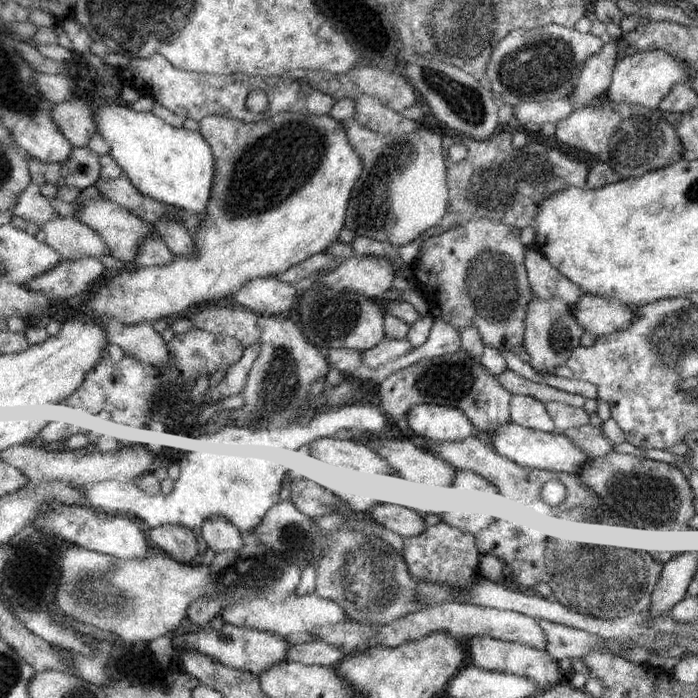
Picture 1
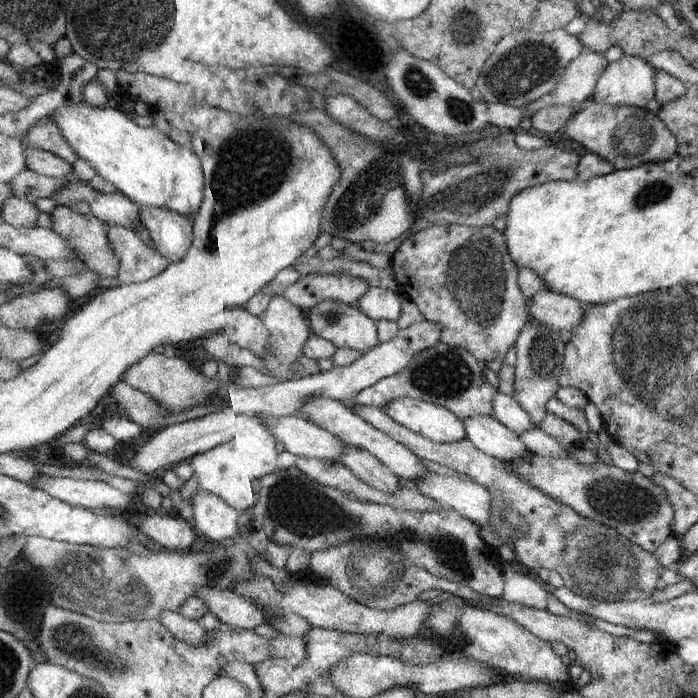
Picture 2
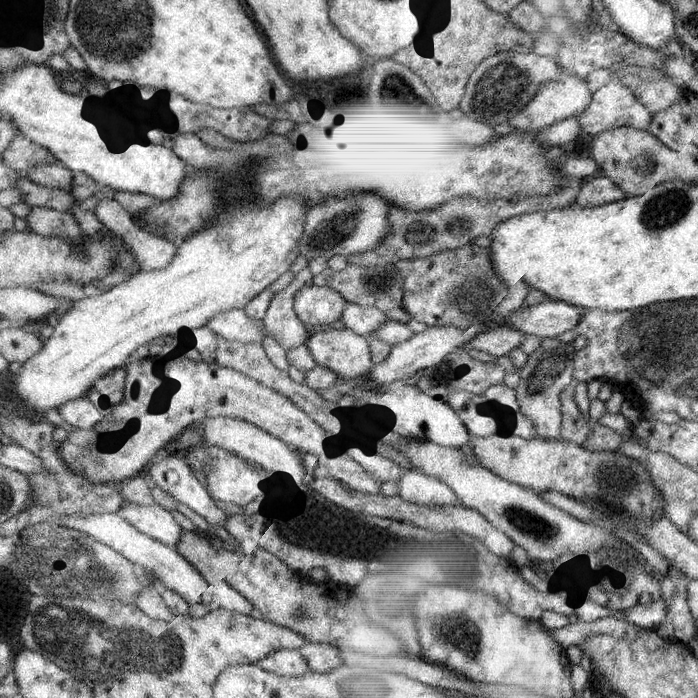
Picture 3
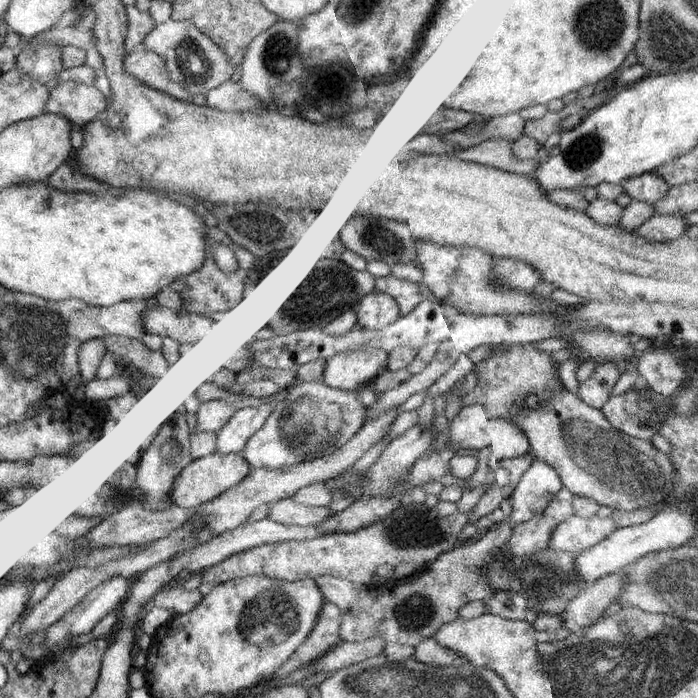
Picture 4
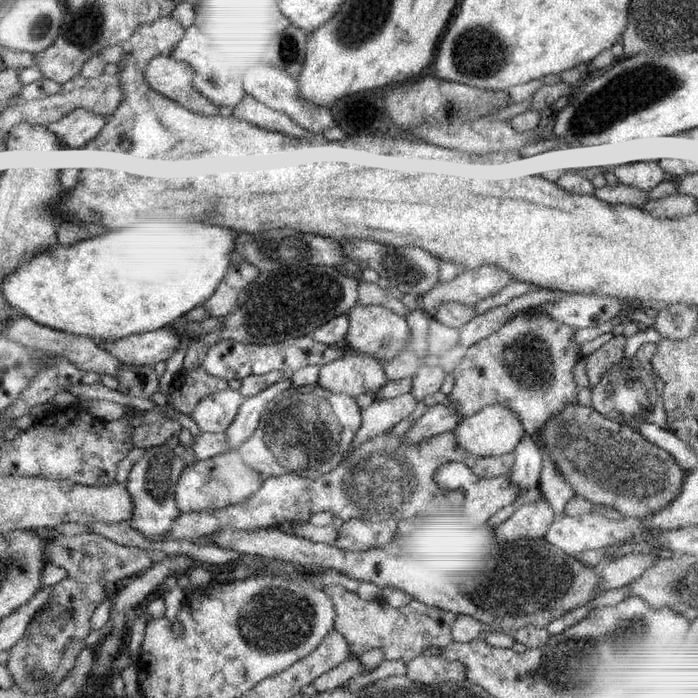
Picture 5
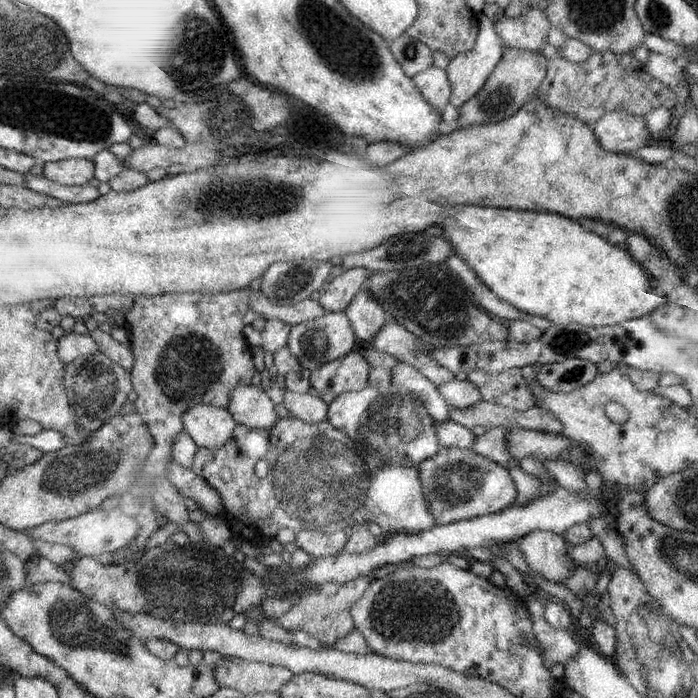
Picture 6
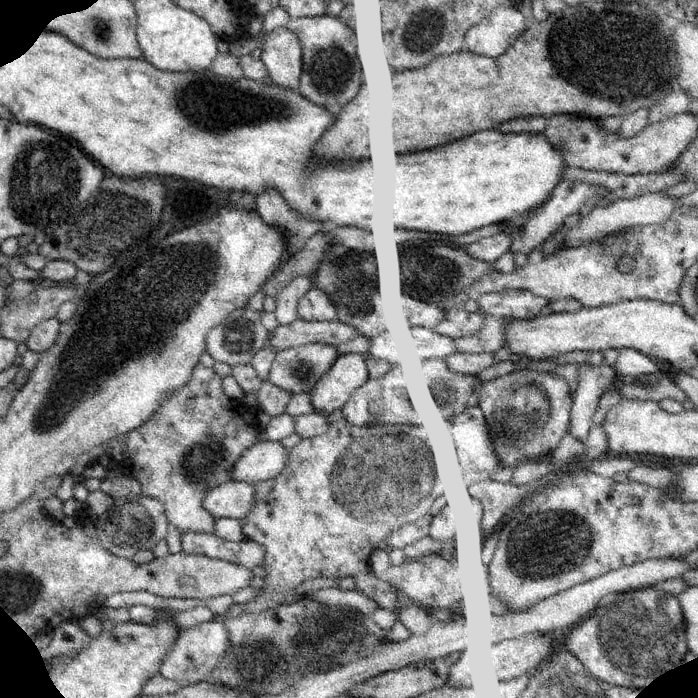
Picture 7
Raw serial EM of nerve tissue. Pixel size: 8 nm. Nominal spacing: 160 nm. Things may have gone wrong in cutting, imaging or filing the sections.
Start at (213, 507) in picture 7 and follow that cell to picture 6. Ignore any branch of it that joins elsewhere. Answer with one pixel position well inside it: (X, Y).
(210, 427)

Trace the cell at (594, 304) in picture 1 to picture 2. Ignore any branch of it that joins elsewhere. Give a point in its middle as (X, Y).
(555, 311)

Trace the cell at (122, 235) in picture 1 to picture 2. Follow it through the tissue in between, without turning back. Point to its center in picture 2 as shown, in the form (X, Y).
(89, 237)

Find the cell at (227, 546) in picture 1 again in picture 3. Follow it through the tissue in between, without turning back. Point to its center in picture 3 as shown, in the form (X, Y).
(173, 474)

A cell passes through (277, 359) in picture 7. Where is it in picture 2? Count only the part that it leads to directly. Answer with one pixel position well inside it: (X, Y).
(309, 291)

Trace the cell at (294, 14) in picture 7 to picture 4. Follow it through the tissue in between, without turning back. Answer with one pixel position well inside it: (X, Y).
(138, 24)

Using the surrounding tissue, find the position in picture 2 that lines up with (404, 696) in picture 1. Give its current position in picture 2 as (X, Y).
(404, 676)

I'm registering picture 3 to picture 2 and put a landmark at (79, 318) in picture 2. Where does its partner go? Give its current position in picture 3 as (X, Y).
(72, 317)

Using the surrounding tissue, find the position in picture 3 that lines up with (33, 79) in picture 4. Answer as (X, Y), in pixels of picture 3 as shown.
(657, 100)

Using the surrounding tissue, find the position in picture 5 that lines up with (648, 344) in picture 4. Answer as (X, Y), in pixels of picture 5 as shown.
(646, 327)

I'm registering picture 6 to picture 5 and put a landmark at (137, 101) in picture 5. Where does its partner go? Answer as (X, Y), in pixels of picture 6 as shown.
(554, 96)

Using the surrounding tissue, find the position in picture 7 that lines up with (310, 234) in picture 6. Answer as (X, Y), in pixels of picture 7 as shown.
(229, 277)

